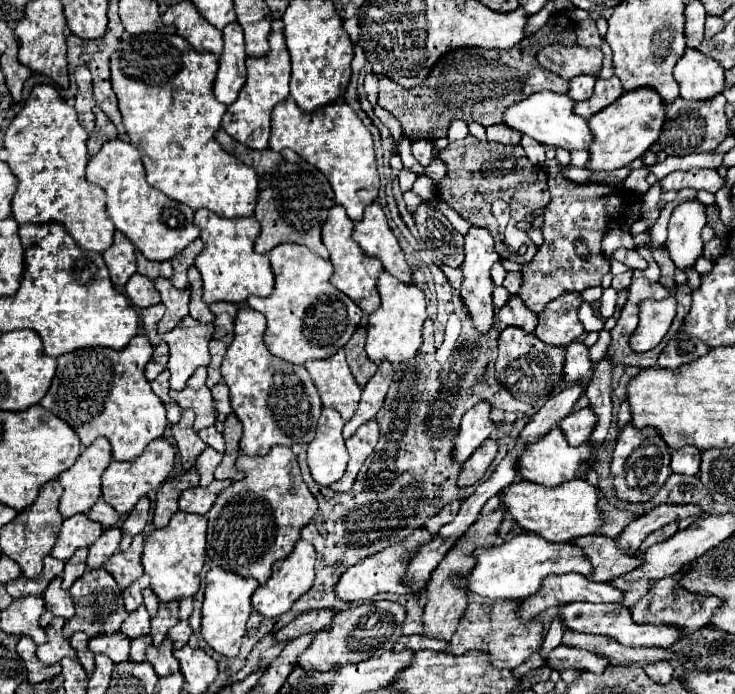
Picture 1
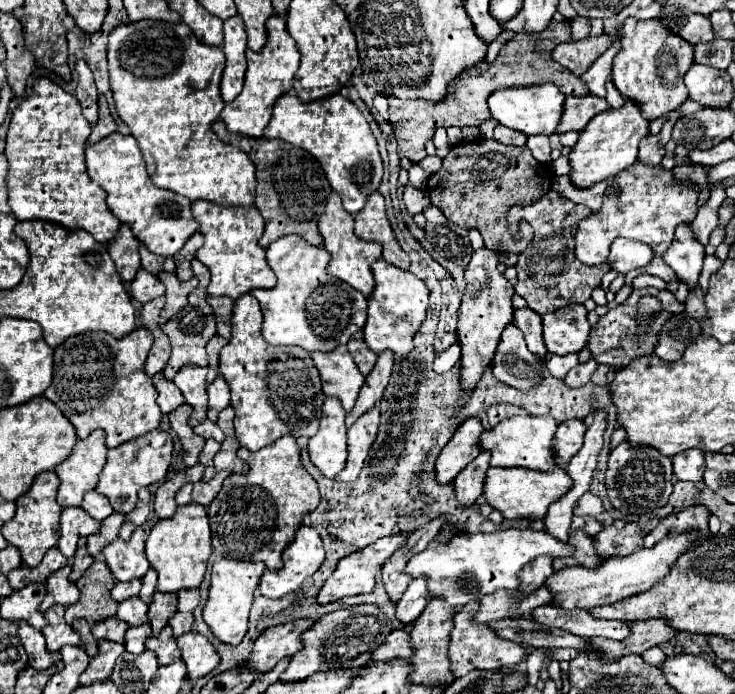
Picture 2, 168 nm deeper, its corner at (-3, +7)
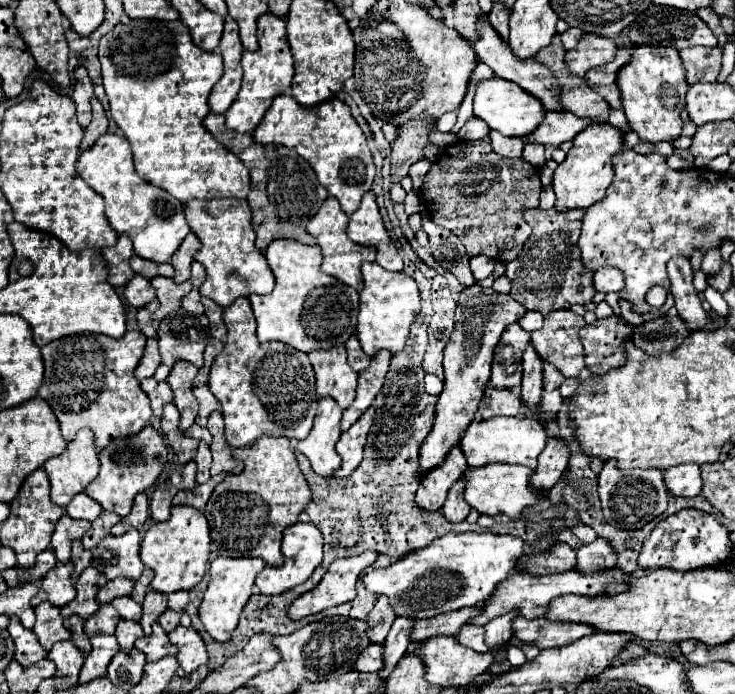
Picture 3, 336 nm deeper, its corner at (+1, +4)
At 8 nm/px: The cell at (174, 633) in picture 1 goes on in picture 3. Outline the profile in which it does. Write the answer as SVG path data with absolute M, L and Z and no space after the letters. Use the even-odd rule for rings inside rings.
M166 610L164 616L160 616L160 626L164 628L164 632L172 632L176 626L180 626L180 616L182 612L174 612L174 610Z

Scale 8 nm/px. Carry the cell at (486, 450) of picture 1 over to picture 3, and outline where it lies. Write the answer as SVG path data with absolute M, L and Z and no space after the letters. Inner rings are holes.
M464 476L460 480L456 480L448 492L448 498L442 506L442 512L450 518L450 522L460 522L460 520L466 520L468 512L470 512L470 506L468 502L464 500L464 486L466 486L466 480Z

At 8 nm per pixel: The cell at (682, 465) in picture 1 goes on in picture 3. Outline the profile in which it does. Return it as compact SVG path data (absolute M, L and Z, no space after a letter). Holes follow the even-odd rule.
M684 464L684 466L672 466L664 470L664 482L668 490L674 496L698 496L702 488L702 478L700 478L700 466L696 464Z

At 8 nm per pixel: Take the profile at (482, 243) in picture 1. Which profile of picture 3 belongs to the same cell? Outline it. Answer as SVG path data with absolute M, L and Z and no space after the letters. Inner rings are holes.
M478 282L466 286L460 292L458 308L456 308L456 326L450 336L450 342L444 348L444 390L438 398L436 418L432 434L420 446L420 474L444 462L446 454L452 446L456 446L474 420L474 412L484 396L484 384L490 378L490 364L494 348L502 336L502 332L514 324L526 312L520 302L516 302L508 294L498 294L494 288L482 288Z

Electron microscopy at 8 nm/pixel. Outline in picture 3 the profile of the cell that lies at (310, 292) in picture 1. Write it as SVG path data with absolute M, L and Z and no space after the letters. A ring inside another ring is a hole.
M276 240L264 254L274 272L276 288L264 296L248 296L258 324L258 340L280 340L300 352L342 346L356 332L358 292L334 276L320 272L320 246L306 246L296 240Z

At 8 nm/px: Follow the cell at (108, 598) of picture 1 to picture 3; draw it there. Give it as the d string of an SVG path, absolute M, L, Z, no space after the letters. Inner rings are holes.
M88 566L76 582L76 598L60 608L62 616L68 618L68 616L78 614L80 618L86 620L92 614L96 614L98 608L100 608L100 602L96 600L96 594L104 584L106 584L104 574L100 574L94 566Z

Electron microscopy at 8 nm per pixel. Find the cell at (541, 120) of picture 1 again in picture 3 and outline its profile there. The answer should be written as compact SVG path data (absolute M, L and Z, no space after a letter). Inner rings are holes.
M490 78L490 80L482 80L476 86L476 96L474 96L474 116L482 118L492 130L498 130L504 136L518 136L518 138L526 138L528 134L532 134L544 120L544 104L540 104L540 100L532 94L528 94L526 90L522 90L520 86L516 86L514 82L508 82L504 78Z

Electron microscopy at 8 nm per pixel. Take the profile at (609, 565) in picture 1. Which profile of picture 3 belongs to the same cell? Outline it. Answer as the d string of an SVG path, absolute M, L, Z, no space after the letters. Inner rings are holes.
M556 542L548 558L540 558L540 562L532 562L532 574L552 574L572 568L576 568L576 550L570 548L566 542Z

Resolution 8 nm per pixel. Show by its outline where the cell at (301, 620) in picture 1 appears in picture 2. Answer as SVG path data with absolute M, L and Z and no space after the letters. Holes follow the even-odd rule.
M296 619L292 623L284 623L284 625L276 625L276 627L268 627L256 641L252 647L250 657L246 659L244 667L248 671L256 671L256 673L266 673L272 667L276 667L278 661L282 661L284 657L292 657L296 655L296 651L300 651L302 647L302 633L312 625L310 619Z

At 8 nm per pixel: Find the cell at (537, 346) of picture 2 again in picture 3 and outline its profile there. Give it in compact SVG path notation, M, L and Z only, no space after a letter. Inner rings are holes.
M528 342L524 356L522 356L522 366L524 366L524 376L522 376L522 400L528 408L536 408L540 402L540 396L544 392L544 376L542 376L542 364L538 352L532 348L532 342Z

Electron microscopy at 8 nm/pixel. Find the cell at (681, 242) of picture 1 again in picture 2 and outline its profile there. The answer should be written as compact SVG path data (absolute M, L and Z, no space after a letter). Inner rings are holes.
M680 225L676 229L674 241L664 253L664 261L674 269L678 281L688 285L688 289L698 285L698 275L704 261L704 245L694 239L694 233L688 225Z

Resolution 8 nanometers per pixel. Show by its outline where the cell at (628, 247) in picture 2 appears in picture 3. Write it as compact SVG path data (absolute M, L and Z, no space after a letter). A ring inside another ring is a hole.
M602 266L594 272L594 286L598 292L620 292L624 288L624 272L616 266Z

